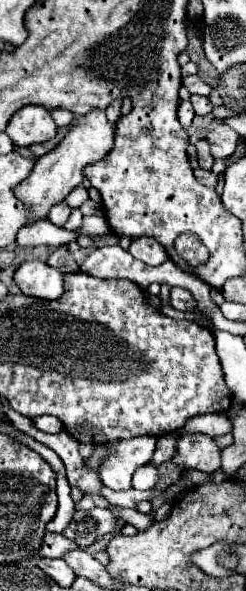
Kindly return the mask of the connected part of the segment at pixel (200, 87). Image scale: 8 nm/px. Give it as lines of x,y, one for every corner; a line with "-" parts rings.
187,75
187,77
183,77
183,87
189,93
197,93
197,95
209,95
211,93
211,87
199,75

